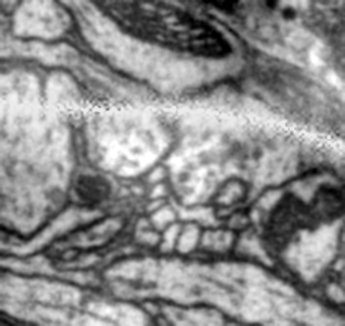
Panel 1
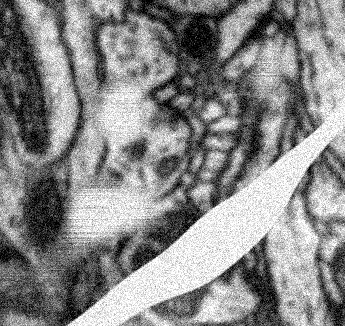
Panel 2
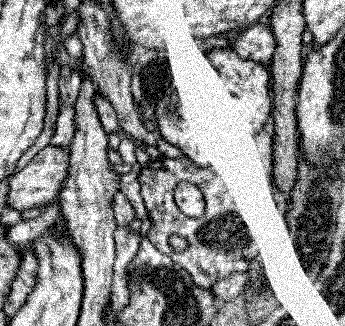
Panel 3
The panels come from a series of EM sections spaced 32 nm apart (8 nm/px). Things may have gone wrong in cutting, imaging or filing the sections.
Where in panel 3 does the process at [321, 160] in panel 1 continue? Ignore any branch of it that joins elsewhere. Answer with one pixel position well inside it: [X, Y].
[226, 289]

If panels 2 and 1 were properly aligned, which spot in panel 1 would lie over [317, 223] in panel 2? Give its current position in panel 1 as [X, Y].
[225, 319]

